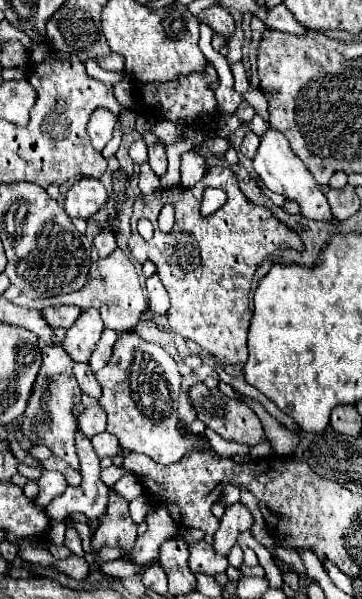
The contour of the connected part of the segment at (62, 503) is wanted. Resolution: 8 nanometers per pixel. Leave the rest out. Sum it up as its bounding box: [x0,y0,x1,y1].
[46,433,108,521]

